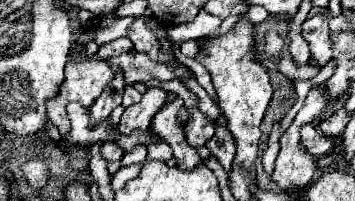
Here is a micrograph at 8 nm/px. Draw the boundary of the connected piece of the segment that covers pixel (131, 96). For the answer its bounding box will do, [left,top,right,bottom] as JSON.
[121,85,142,108]

